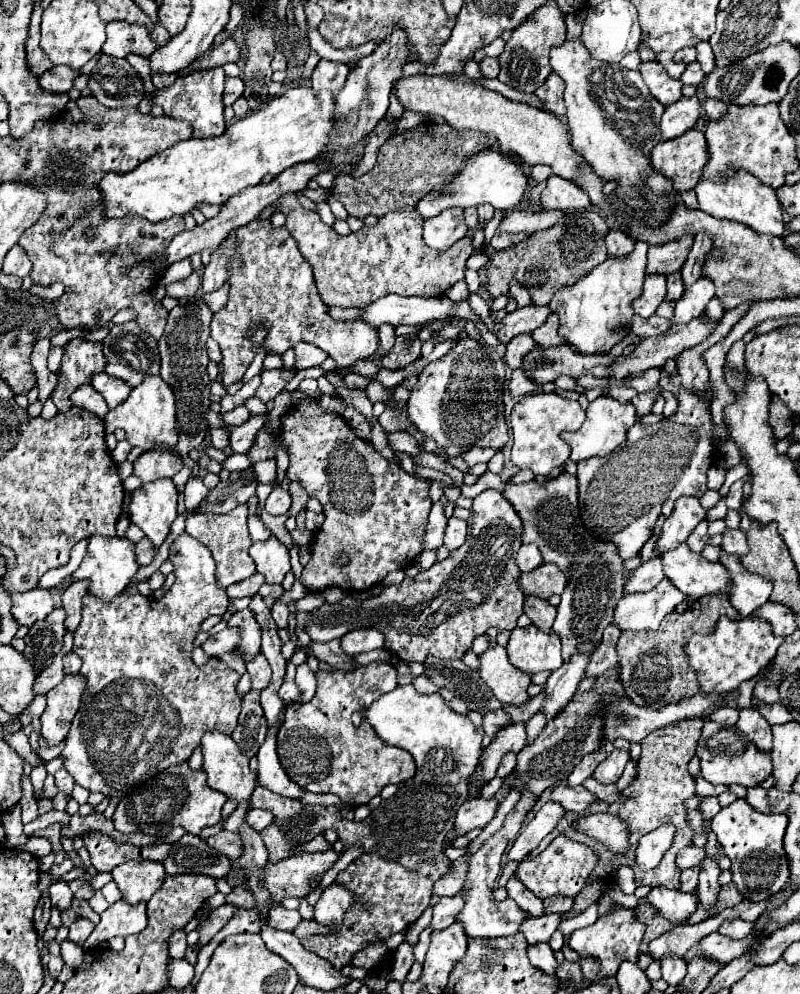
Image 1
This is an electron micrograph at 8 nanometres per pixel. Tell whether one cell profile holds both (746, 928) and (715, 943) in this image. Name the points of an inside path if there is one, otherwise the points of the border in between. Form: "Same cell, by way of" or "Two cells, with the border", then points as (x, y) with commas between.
Two cells, with the border (718, 932), (721, 933), (721, 935), (726, 935), (727, 937), (736, 940), (743, 940), (745, 937), (748, 937), (753, 932)

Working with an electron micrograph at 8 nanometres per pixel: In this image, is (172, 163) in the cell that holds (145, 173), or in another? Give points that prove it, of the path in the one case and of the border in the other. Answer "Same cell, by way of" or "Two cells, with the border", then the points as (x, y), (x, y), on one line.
Same cell, by way of (159, 171)

